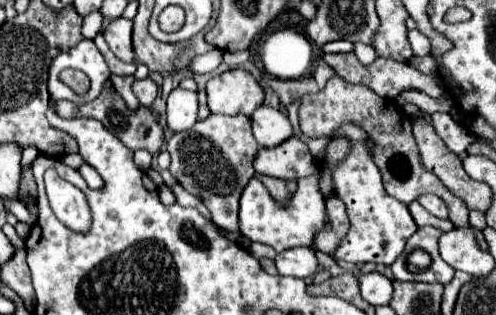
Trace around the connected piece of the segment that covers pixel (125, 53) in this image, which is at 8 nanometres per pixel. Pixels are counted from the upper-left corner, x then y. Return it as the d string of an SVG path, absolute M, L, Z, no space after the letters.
M116 18L112 20L106 30L104 38L110 46L110 50L116 54L116 58L134 64L134 48L132 48L132 20Z

